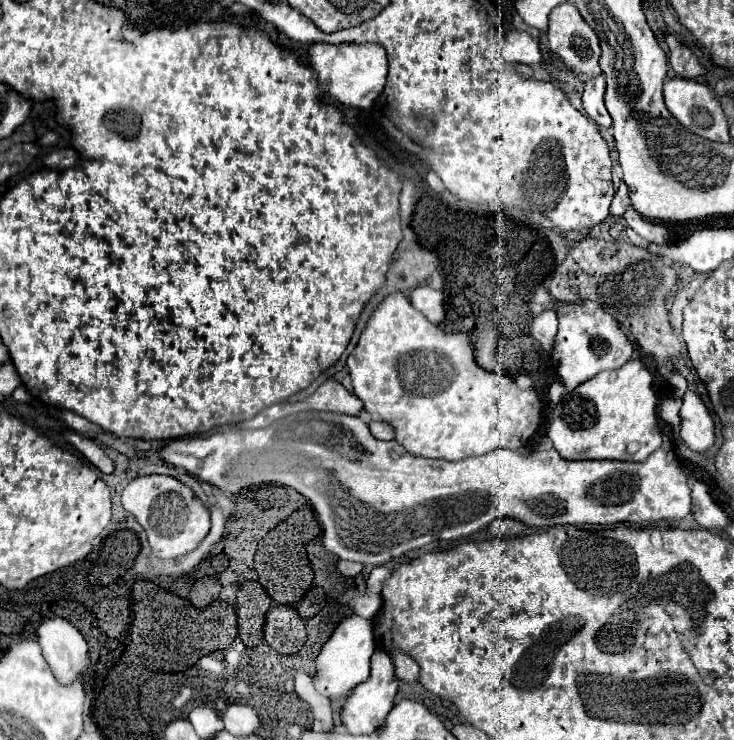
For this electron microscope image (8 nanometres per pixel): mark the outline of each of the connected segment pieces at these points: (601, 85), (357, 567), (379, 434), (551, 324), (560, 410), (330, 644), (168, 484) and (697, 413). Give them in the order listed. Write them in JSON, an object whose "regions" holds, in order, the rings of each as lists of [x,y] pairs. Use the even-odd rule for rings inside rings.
{"regions":[[[[599,74],[593,80],[589,80],[585,84],[585,92],[583,92],[583,108],[589,114],[591,120],[595,120],[599,126],[609,128],[611,126],[611,116],[605,108],[603,102],[603,94],[605,94],[605,76]]],[[[339,560],[339,564],[337,564],[337,572],[339,572],[341,576],[345,576],[345,578],[353,578],[353,576],[357,576],[361,570],[363,570],[363,564],[359,564],[359,562]]],[[[371,422],[371,424],[369,424],[369,430],[371,430],[371,434],[373,434],[377,440],[393,440],[393,428],[391,428],[389,424]]],[[[545,310],[531,322],[531,336],[543,346],[547,354],[551,354],[555,344],[555,332],[557,332],[557,314],[555,310]]],[[[629,360],[617,370],[603,370],[579,384],[555,406],[547,436],[565,460],[645,460],[661,446],[651,372],[639,360]]],[[[349,616],[345,618],[331,638],[325,642],[317,656],[317,674],[313,678],[313,684],[319,694],[327,696],[329,700],[339,700],[349,694],[355,684],[363,682],[369,678],[369,660],[371,654],[375,652],[375,640],[373,640],[373,624],[371,620],[359,618],[359,616]]],[[[155,474],[131,480],[121,494],[121,504],[145,528],[149,546],[157,558],[177,558],[195,550],[211,528],[209,510],[199,504],[185,484],[171,476]]],[[[687,392],[681,408],[681,438],[695,452],[705,452],[715,444],[715,422],[699,396]]]]}

